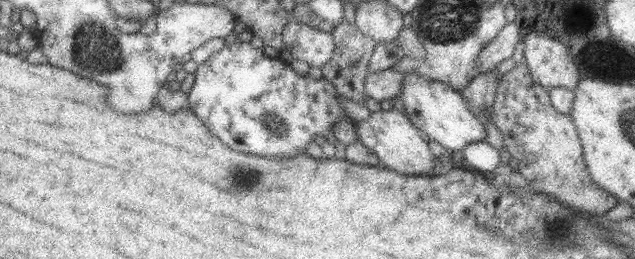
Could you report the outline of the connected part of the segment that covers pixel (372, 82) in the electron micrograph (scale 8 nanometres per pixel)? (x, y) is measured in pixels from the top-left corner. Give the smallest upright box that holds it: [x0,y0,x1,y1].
[364,69,409,103]

